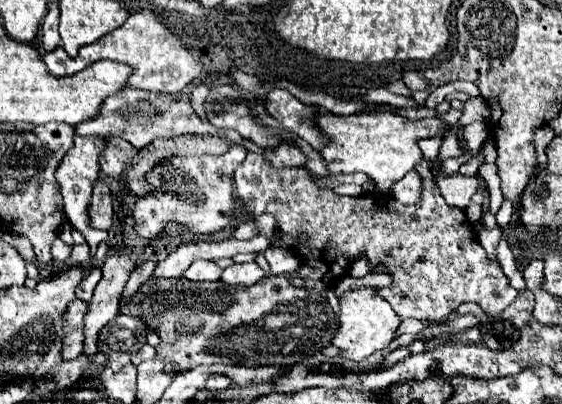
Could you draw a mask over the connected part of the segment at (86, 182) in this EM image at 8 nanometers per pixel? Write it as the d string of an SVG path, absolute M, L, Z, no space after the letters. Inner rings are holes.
M99 135L77 137L75 145L63 157L63 161L61 161L59 169L57 169L57 175L55 175L59 185L61 185L61 193L63 193L63 201L65 201L65 215L71 221L71 224L66 222L62 225L59 238L67 245L73 247L75 243L72 237L72 230L75 227L85 237L85 241L87 241L87 245L91 249L91 256L95 254L97 245L107 239L107 231L97 231L97 229L89 227L89 203L91 203L91 197L93 197L93 185L99 179L99 171L101 171L99 169L101 151L105 151L105 137L99 137Z

